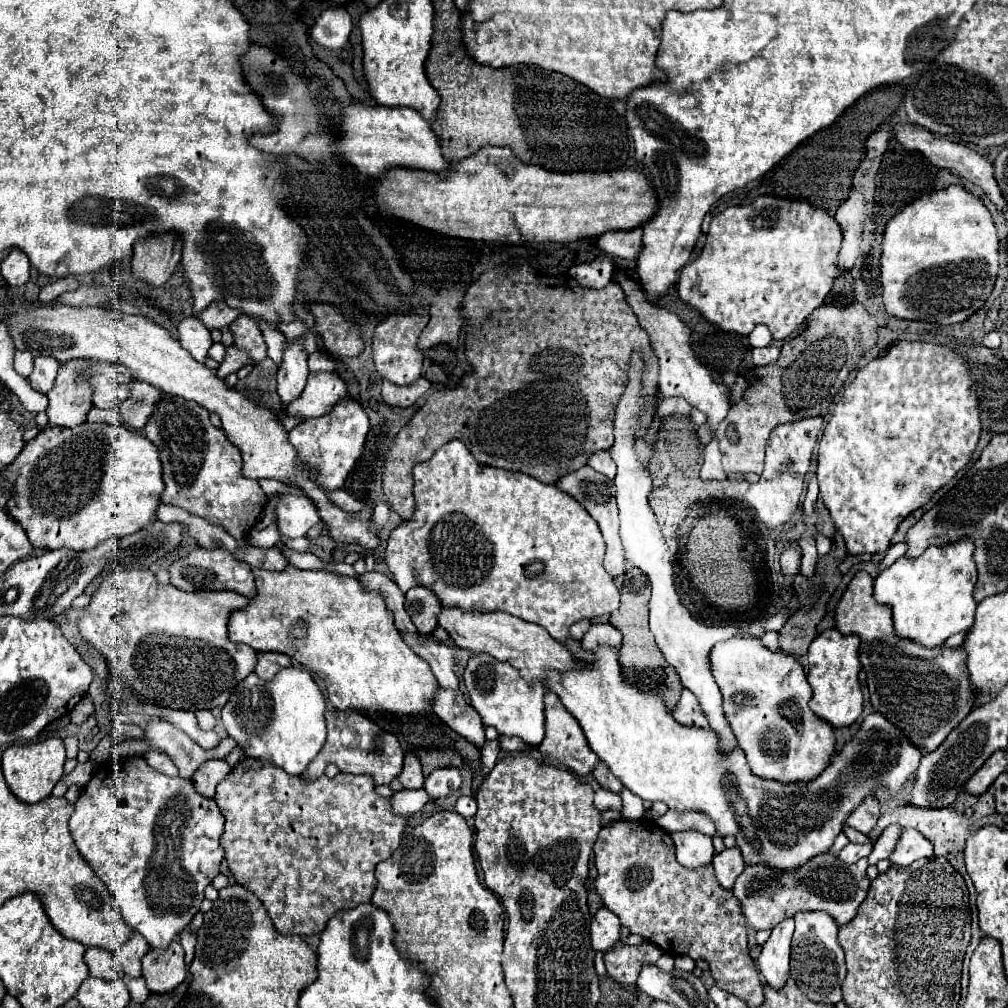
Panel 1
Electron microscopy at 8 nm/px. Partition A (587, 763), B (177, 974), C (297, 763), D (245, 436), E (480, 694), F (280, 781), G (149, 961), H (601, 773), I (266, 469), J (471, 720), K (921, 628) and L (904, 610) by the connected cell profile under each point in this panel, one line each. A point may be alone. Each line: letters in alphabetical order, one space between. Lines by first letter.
A
B G
C
D I
E
F
H
J
K L

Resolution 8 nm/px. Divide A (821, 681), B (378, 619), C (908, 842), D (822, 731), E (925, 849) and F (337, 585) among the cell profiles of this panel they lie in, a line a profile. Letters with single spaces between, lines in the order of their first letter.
A
B F
C E
D

